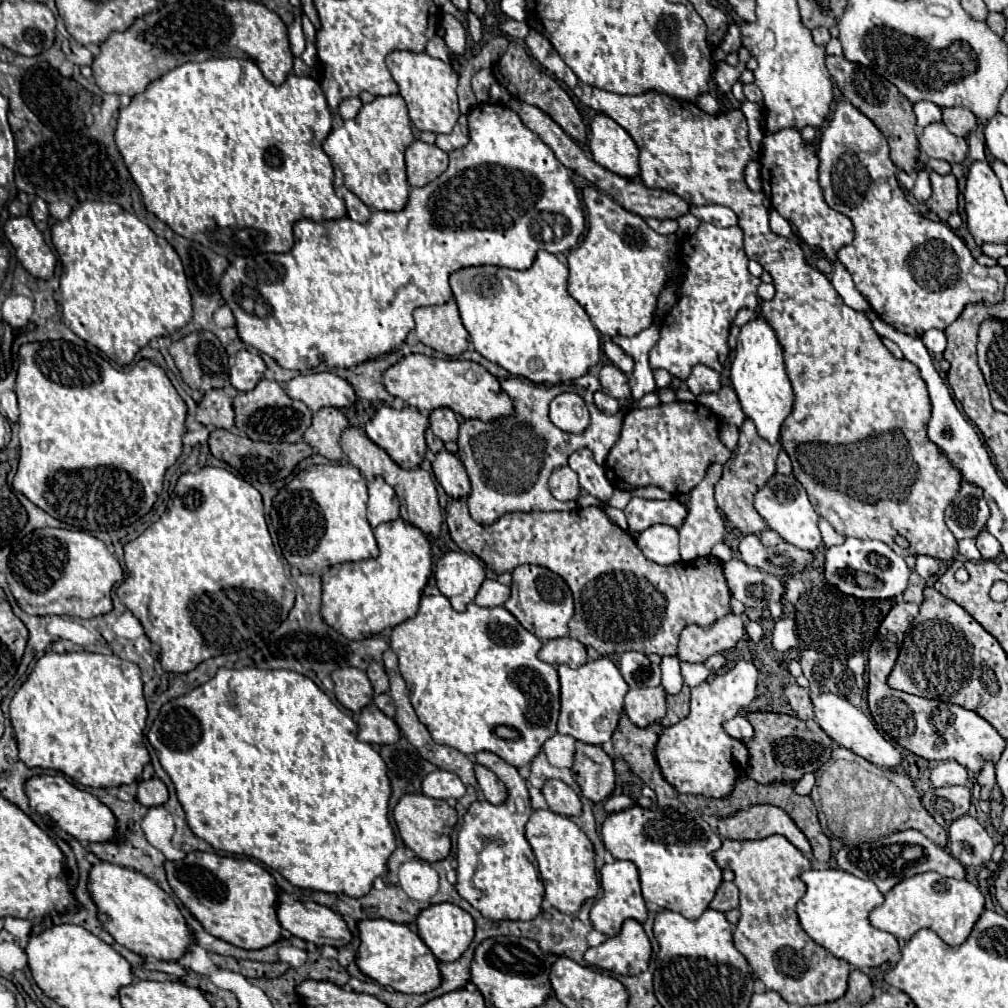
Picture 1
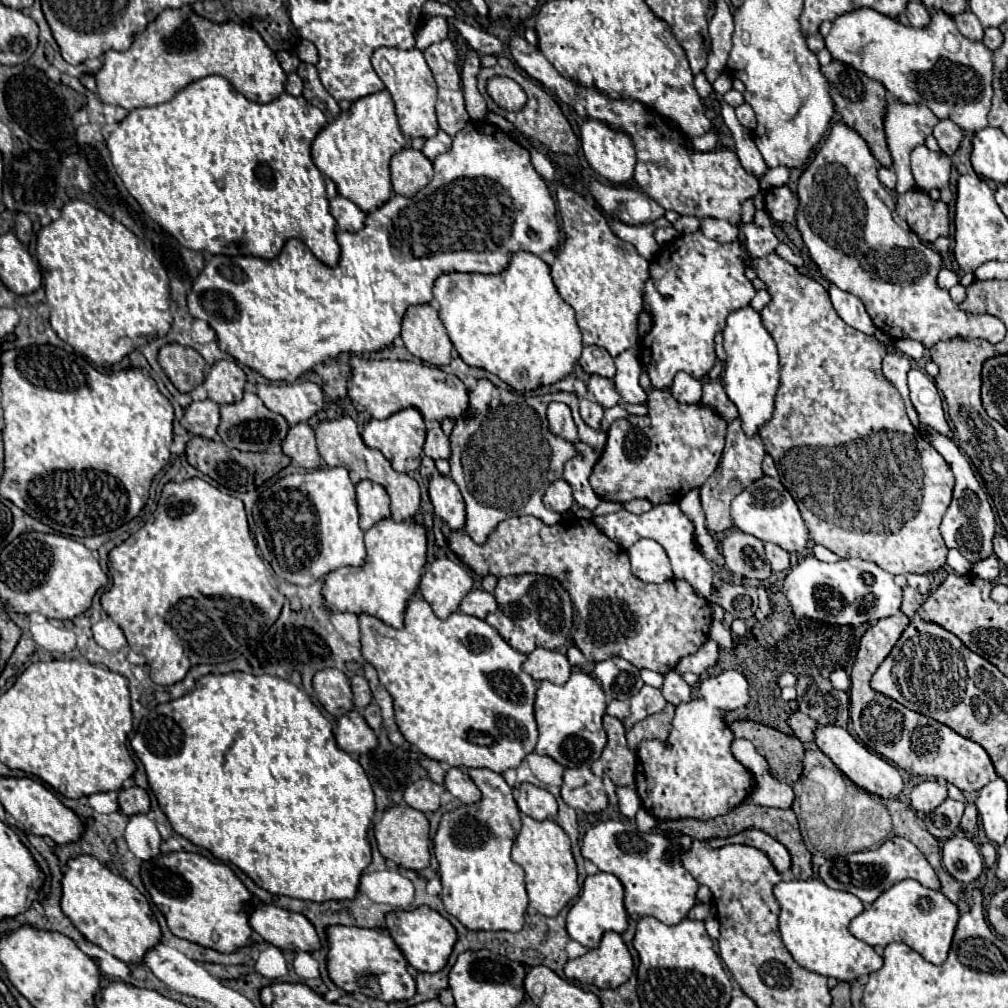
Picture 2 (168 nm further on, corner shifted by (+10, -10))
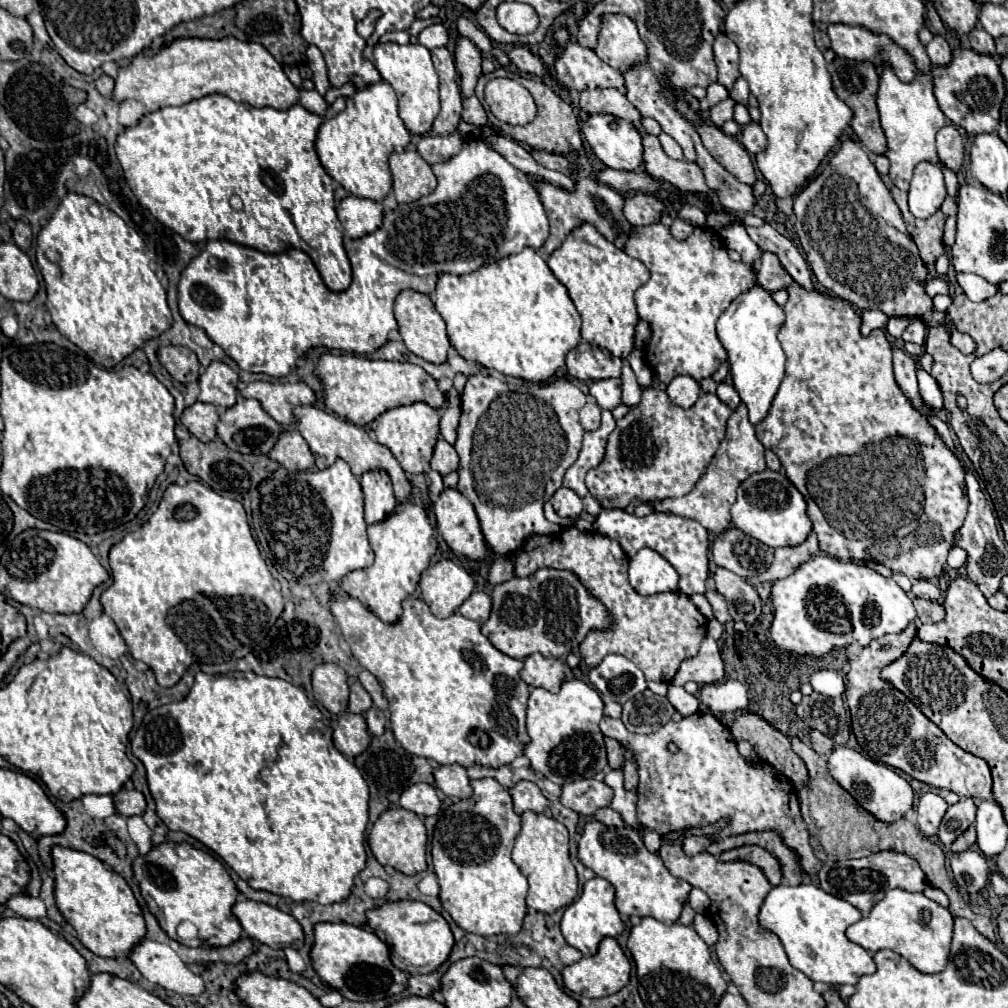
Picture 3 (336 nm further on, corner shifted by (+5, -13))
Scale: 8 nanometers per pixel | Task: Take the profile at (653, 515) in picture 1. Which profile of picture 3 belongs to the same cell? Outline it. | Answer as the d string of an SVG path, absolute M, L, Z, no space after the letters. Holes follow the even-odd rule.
M602 510L594 520L594 532L616 540L628 556L634 556L642 548L656 550L680 574L680 592L682 594L704 594L706 592L704 582L708 578L708 530L702 524L698 524L696 520L682 518L682 516L672 516L672 514L662 514L662 512L652 512L652 514L644 516L644 518L638 518L634 514L628 514L626 510Z

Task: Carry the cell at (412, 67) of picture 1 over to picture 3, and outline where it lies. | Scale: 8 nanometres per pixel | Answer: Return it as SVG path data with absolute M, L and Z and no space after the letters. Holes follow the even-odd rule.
M378 42L374 46L374 66L380 76L394 88L398 96L400 118L412 134L428 134L434 118L440 110L438 98L438 76L430 60L430 50L422 44L396 44L396 42Z

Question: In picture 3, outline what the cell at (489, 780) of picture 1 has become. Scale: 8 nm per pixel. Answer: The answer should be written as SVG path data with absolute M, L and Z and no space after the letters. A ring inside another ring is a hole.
M450 764L450 766L438 766L432 770L436 788L440 788L446 796L456 796L456 798L468 798L472 794L470 788L470 778L466 774L466 768L460 764Z

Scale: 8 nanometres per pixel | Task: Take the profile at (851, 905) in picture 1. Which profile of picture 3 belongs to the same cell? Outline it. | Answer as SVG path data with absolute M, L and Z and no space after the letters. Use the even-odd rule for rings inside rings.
M814 884L774 886L766 896L758 916L760 926L780 938L788 960L796 970L804 972L814 982L826 982L830 986L856 984L856 980L862 976L876 972L872 954L850 942L844 934L846 928L860 918L860 910L856 910L852 904L826 894L820 886Z

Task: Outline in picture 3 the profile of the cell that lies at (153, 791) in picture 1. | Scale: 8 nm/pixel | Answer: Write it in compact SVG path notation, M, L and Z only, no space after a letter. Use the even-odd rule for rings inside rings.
M122 788L112 798L114 798L116 812L120 816L124 816L124 818L128 818L128 816L140 816L144 812L144 808L146 808L146 800L144 800L142 792L138 792L138 790L124 790Z

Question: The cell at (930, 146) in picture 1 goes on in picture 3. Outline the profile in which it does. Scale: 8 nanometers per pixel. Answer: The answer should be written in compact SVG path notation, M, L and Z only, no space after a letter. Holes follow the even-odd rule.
M918 164L908 190L908 210L916 218L932 216L946 198L946 186L940 164Z

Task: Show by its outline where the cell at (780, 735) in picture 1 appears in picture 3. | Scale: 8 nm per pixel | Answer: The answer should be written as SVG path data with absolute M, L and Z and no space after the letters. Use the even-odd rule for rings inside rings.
M746 712L736 718L730 728L734 740L746 740L756 750L760 760L772 764L780 774L784 774L794 788L802 788L808 782L808 770L800 756L790 748L790 740L780 730L772 728L762 716Z

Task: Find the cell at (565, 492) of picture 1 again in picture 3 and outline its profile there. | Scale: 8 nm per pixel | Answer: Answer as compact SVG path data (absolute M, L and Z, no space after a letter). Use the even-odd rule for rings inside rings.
M558 488L550 502L556 514L562 518L578 518L582 514L582 500L570 488Z

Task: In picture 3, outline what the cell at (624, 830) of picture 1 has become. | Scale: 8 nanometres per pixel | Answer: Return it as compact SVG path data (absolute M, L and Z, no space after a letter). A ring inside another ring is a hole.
M588 822L578 842L578 860L594 870L596 876L606 878L616 888L616 910L626 916L652 916L658 922L674 924L688 900L692 886L684 880L676 880L668 868L664 868L658 854L650 854L642 842L642 836L632 826L604 826L602 822Z

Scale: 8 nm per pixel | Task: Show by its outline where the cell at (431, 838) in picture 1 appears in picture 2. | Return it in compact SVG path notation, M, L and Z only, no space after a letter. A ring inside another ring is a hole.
M401 803L401 805L393 805L389 807L381 821L375 823L375 839L379 845L379 851L385 859L395 861L399 867L403 869L413 869L413 871L421 871L429 867L429 859L431 859L431 851L429 851L429 819L425 817L425 813Z

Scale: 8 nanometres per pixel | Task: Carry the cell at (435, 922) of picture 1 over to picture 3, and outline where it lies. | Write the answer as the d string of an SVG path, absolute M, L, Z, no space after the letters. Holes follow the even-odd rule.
M398 900L386 902L378 908L370 908L366 910L366 924L376 932L376 936L382 942L388 944L392 964L402 972L404 970L410 974L434 972L442 962L446 962L454 946L454 936L450 932L448 922L424 902Z

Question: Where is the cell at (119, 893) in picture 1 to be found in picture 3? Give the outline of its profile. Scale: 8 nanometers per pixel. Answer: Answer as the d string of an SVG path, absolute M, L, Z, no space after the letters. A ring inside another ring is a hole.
M52 846L52 858L56 906L66 922L76 930L78 940L96 956L126 958L128 948L146 936L142 910L126 880L120 874L108 870L94 856L80 850Z

